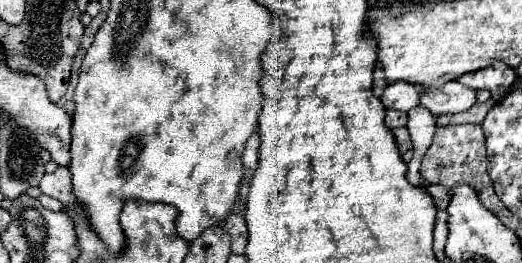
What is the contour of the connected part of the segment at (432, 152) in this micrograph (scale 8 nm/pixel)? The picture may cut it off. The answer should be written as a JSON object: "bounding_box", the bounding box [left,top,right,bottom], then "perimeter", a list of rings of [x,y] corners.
{"bounding_box":[420,126,496,212],"perimeter":[[[468,126],[466,134],[444,134],[444,128],[436,128],[434,140],[426,150],[420,166],[420,174],[428,182],[442,182],[450,186],[456,186],[460,182],[470,184],[478,192],[484,206],[488,206],[490,212],[496,212],[496,194],[486,170],[488,170],[488,160],[486,160],[486,140],[482,134],[482,126]]]}

